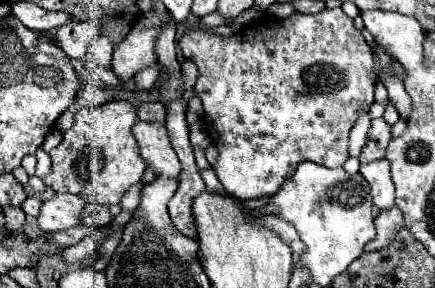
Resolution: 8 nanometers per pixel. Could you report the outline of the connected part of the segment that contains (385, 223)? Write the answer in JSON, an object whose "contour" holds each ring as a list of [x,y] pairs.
{"contour":[[[397,207],[379,213],[379,215],[375,217],[377,237],[375,237],[371,243],[367,243],[365,251],[371,253],[371,251],[379,251],[379,249],[389,247],[401,227],[403,227],[403,215],[401,215],[401,211],[399,211]]]}

